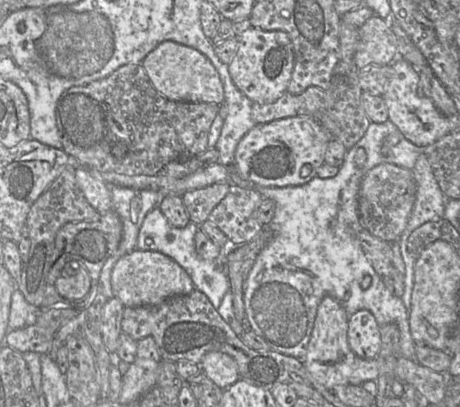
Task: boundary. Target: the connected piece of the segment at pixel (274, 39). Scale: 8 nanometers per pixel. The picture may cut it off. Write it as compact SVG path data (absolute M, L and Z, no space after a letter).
M250 27L236 38L238 46L228 64L234 85L253 103L275 102L287 92L294 67L294 53L288 34L278 30L264 31Z

